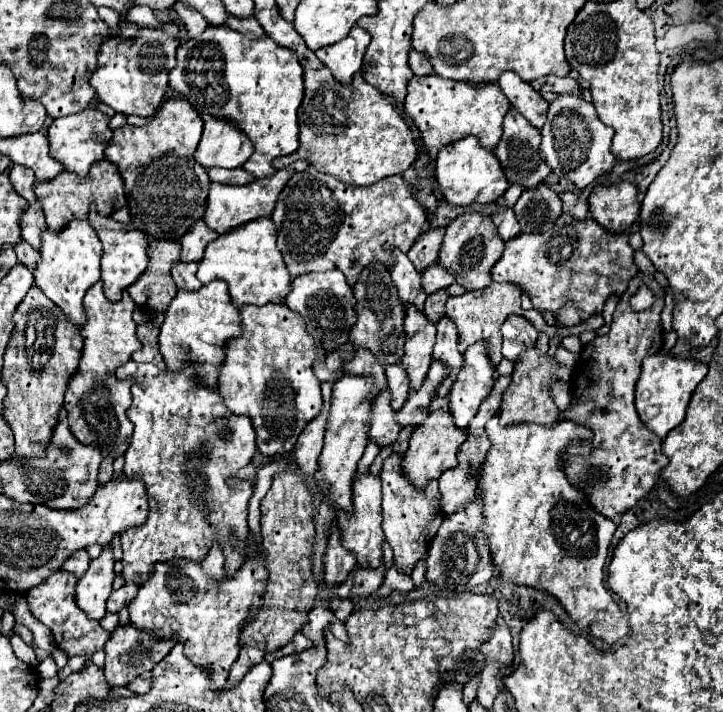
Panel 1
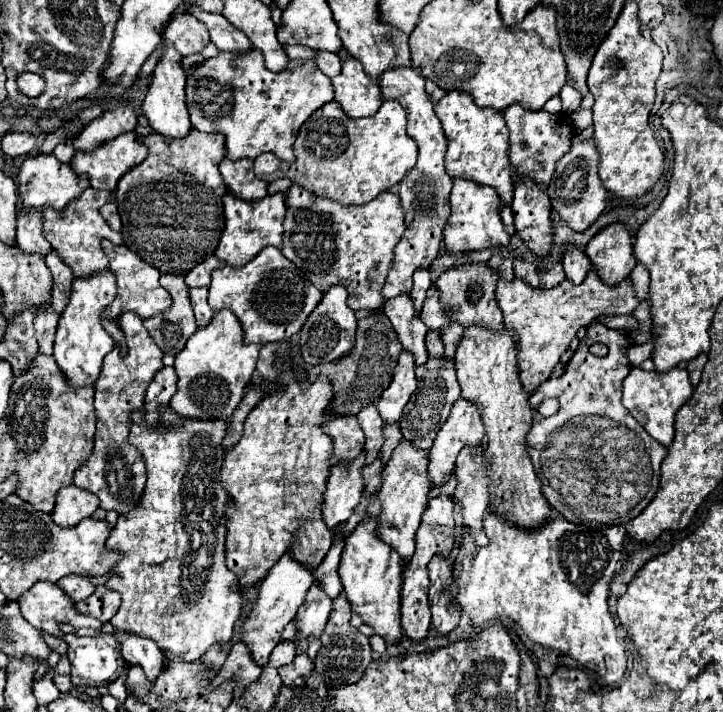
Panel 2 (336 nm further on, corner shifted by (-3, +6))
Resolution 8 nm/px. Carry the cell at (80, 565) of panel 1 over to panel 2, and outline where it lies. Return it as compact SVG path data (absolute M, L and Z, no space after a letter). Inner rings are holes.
M66 576L58 580L58 586L74 604L80 600L86 600L94 592L94 586L90 584L90 578L86 576Z

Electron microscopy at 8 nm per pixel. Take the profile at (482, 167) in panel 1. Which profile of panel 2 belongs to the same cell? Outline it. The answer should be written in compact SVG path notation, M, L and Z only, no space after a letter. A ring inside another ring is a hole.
M454 180L452 196L452 216L444 228L444 248L448 254L476 252L476 250L494 250L510 244L510 236L504 232L504 224L500 220L500 198L494 188L482 186L470 180Z

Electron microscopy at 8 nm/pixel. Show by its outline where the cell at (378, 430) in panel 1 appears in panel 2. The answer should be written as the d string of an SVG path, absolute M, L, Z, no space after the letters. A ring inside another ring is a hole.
M360 454L354 462L350 462L350 466L338 464L336 468L332 468L330 480L326 482L324 504L322 504L322 516L330 530L346 522L356 504L360 502L362 466L364 466L364 454Z

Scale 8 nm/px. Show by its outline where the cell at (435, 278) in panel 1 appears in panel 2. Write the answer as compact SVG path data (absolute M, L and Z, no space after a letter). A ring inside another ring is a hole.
M432 288L424 300L424 306L422 306L422 312L420 312L420 320L426 324L428 332L438 332L438 334L444 334L444 328L446 328L446 314L444 314L444 308L440 304L440 294L436 288Z

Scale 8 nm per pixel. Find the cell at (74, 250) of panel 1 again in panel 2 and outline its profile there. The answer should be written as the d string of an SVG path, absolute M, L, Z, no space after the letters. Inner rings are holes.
M112 272L96 274L90 278L76 278L72 284L70 302L60 316L58 330L56 330L56 342L54 342L54 360L60 368L60 372L66 376L70 386L94 386L102 372L102 362L108 352L114 350L114 340L104 330L100 316L102 312L112 304L116 296L116 280Z

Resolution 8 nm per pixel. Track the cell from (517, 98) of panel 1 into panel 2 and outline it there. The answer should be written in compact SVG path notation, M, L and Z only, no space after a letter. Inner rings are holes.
M520 104L506 108L504 118L506 118L506 126L510 130L510 140L508 140L510 164L514 166L518 176L530 178L536 184L544 184L542 190L546 190L550 184L550 178L554 174L556 162L560 160L562 154L566 154L570 150L570 144L572 144L572 128L570 128L568 118L564 114L550 114L544 110L528 112Z

